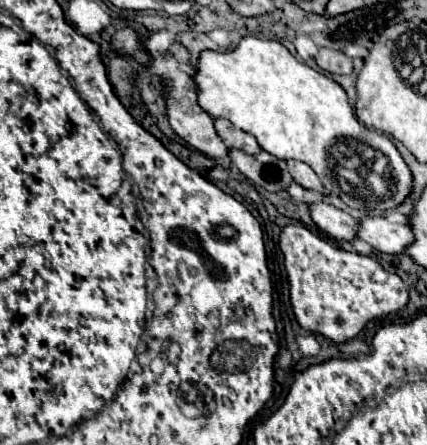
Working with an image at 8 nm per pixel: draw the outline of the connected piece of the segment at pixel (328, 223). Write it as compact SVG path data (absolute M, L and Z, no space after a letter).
M313 202L307 204L309 206L309 214L311 220L329 236L333 238L343 238L353 242L355 240L355 230L357 230L357 220L353 216L349 216L347 212L329 206L325 202Z

